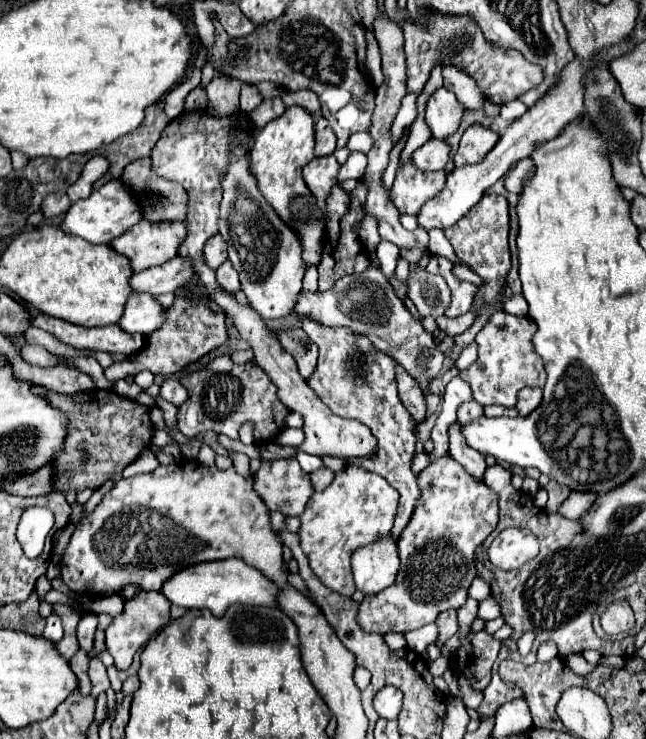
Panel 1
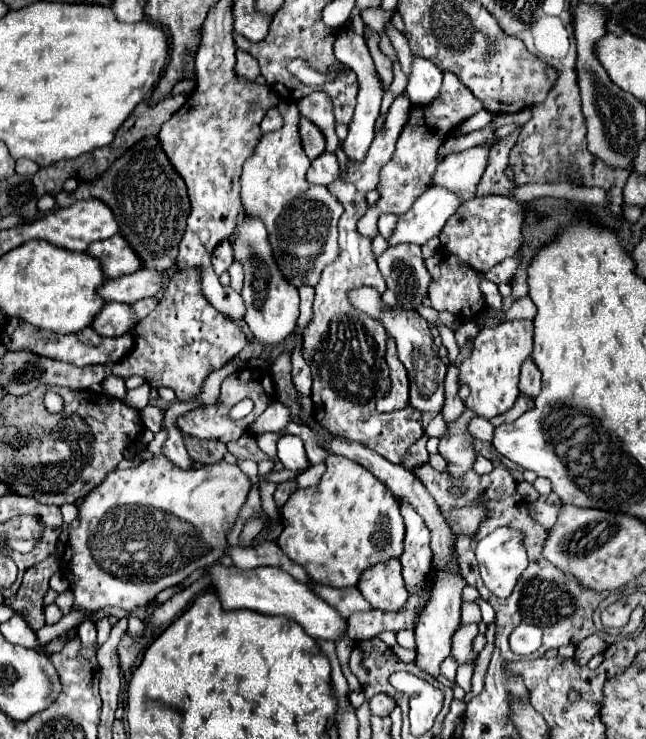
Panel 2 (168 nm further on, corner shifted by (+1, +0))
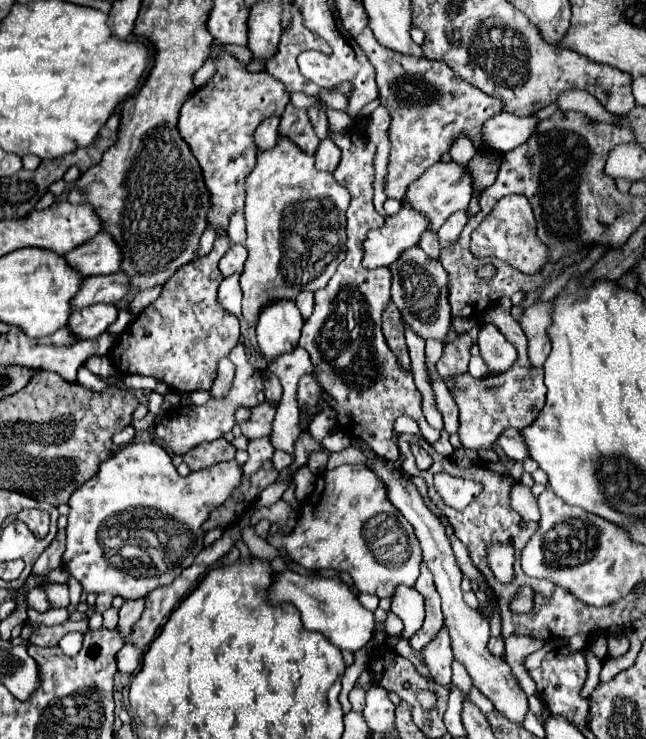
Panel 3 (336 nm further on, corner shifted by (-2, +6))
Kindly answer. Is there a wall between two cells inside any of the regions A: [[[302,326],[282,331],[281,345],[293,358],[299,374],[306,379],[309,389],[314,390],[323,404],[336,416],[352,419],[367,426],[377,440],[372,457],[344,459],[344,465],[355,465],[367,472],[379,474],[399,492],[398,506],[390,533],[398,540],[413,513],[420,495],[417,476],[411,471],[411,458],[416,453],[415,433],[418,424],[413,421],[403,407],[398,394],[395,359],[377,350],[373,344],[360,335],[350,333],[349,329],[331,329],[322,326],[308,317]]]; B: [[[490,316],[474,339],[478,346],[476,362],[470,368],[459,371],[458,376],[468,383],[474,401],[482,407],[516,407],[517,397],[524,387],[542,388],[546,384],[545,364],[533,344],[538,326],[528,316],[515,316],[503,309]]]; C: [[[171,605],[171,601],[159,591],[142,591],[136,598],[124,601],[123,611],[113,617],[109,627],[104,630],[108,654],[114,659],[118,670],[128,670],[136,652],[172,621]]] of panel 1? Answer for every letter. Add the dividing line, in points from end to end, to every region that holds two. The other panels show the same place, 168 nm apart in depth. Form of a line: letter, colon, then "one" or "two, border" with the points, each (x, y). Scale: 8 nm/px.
A: two, border (302, 326), (302, 330), (317, 348), (315, 367), (306, 379)
B: one
C: one

